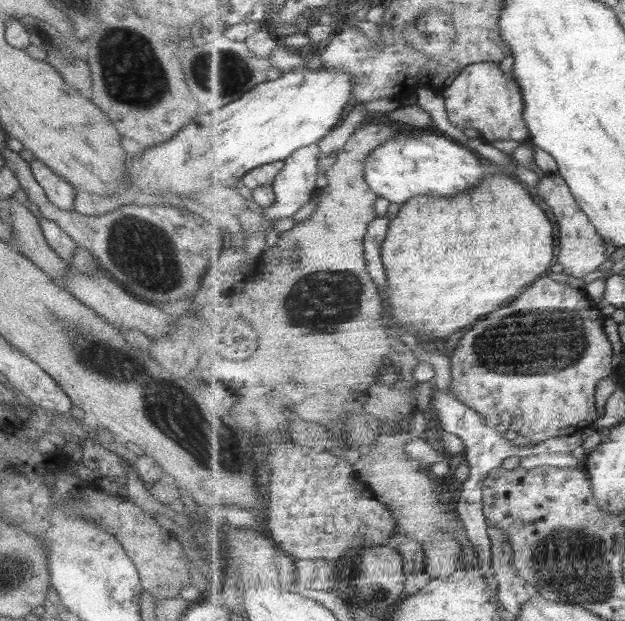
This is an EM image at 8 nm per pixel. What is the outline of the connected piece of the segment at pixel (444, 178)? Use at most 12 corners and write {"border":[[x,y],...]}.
{"border":[[401,135],[367,158],[380,197],[449,197],[487,177],[446,135]]}

